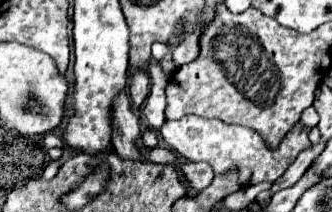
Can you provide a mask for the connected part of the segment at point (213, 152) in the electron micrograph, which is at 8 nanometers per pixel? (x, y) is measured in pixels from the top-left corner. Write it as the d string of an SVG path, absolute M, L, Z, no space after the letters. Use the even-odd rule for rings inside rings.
M185 115L177 121L165 121L161 127L161 137L169 143L173 151L177 151L187 161L205 161L213 167L215 175L225 175L229 171L239 173L239 187L257 185L261 181L273 183L273 179L279 179L281 173L295 161L297 153L303 149L309 149L313 143L309 141L309 127L305 127L301 121L293 125L293 129L287 133L287 137L277 145L277 149L269 149L267 141L259 137L253 129L247 129L243 125L227 125L219 119L207 119L199 115Z

